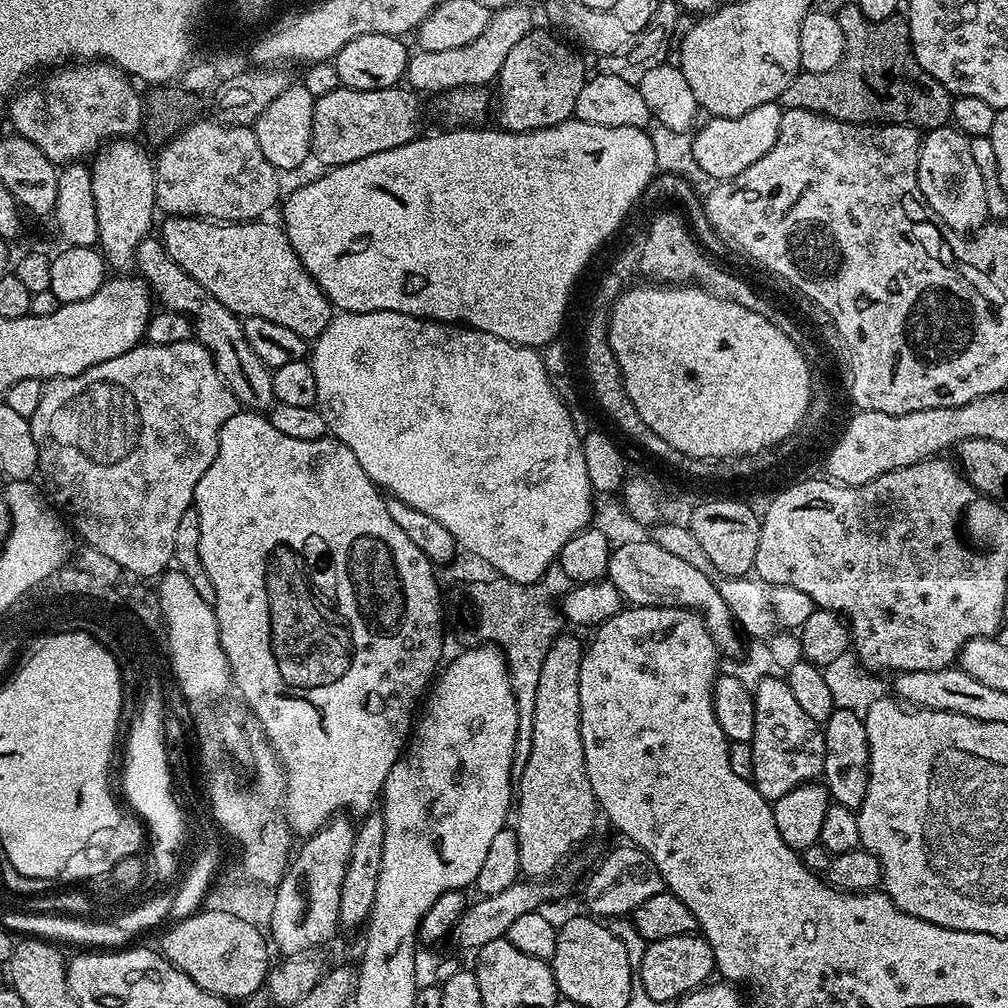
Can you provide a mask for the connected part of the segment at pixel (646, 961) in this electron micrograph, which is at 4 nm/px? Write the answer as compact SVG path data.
M703 935L675 936L651 941L648 948L638 956L638 984L650 998L667 1002L675 1002L681 996L696 991L713 975L716 959L712 948Z

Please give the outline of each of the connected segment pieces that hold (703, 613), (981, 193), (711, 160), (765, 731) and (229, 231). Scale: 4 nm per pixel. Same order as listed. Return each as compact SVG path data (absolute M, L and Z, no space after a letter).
M652 539L632 540L615 547L609 553L606 578L633 607L688 608L699 613L723 657L736 658L743 653L743 641L740 642L733 615L720 596L716 582Z
M955 126L933 128L923 133L918 158L918 186L930 210L950 230L971 234L983 228L989 219L986 206L986 186L982 186L982 173L970 155L969 137Z
M773 102L754 106L754 110L746 110L746 114L738 118L714 116L705 121L692 136L694 160L717 182L732 182L740 177L746 166L754 166L754 162L774 146L782 122L782 109L779 103Z
M768 677L753 689L754 734L750 742L754 759L752 781L764 800L775 803L800 784L815 781L824 770L823 727L803 711L790 691L787 679Z
M168 216L160 232L162 243L170 258L181 270L195 278L222 306L241 318L253 316L278 322L286 330L294 330L305 342L315 341L332 321L332 303L324 297L324 291L317 286L308 271L304 269L296 252L290 246L288 236L279 223L264 224L263 219L251 222L213 222L188 216Z

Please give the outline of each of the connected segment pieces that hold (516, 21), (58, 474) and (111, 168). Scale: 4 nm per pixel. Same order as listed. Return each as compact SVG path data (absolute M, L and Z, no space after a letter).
M517 2L514 6L497 8L489 15L486 30L482 30L482 34L478 34L474 42L458 46L455 50L413 51L408 57L407 87L417 94L425 94L424 92L447 94L454 88L479 88L491 85L502 70L506 54L533 28L532 12L528 8L523 8L523 3Z
M193 338L186 342L174 342L170 346L158 346L141 342L130 349L126 354L118 354L118 358L110 358L110 362L98 362L98 366L90 366L77 376L61 376L44 384L42 402L38 402L38 410L34 410L32 419L32 433L34 442L38 446L39 475L44 475L48 483L47 495L51 503L70 521L71 527L80 531L80 536L87 547L102 550L118 562L118 566L125 573L133 572L133 577L148 578L144 576L159 577L173 563L176 551L174 550L174 537L178 531L178 521L188 508L193 507L196 498L198 478L210 470L210 462L218 454L218 442L222 426L226 426L226 418L233 416L238 410L236 395L226 386L226 382L218 374L212 356L200 345L200 341Z
M132 138L107 141L90 164L97 210L98 248L107 267L116 274L127 273L133 267L136 250L151 233L148 231L152 228L152 219L158 216L154 160L136 142Z

